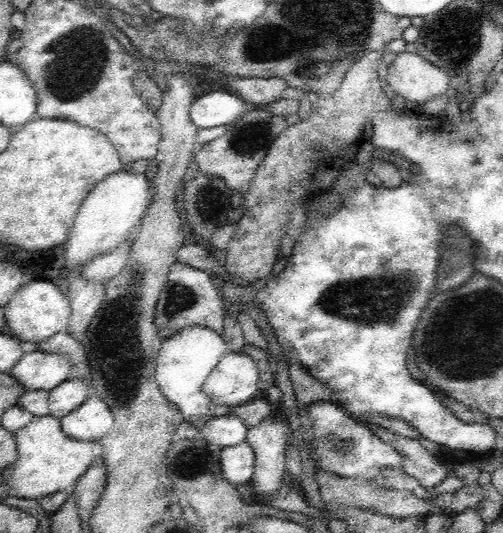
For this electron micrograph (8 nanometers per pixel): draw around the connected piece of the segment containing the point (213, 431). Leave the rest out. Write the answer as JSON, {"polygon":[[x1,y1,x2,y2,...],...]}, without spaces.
{"polygon":[[226,414,221,416,212,416,210,417,201,428,202,432,204,432,204,436,202,438,206,438,208,442,212,442,212,444,218,444,221,447,234,446,239,442,245,440,245,436,247,434,247,428,245,427,244,421,238,416,226,416]]}

